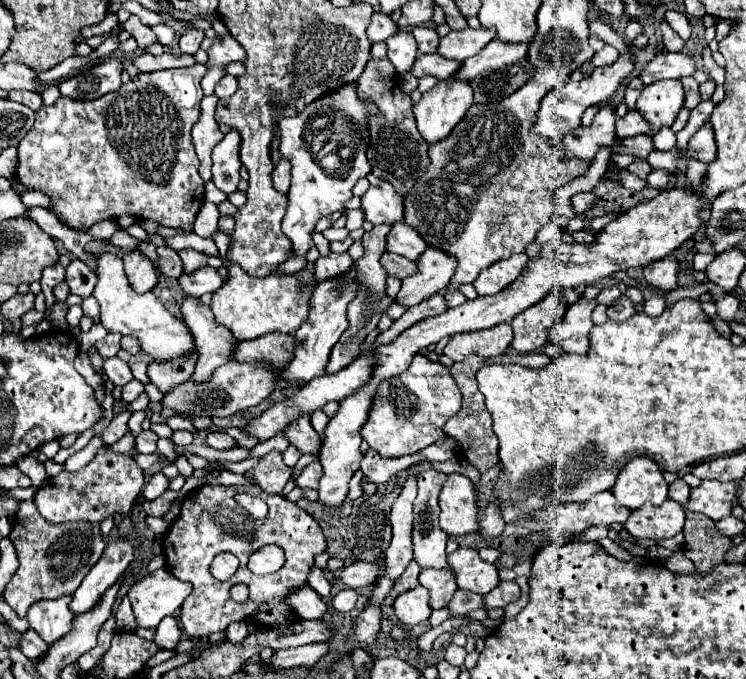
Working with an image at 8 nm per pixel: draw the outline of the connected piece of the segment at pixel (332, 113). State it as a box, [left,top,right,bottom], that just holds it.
[279,82,379,256]

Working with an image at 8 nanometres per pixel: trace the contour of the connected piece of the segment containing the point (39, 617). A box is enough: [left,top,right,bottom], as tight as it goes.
[27,596,75,644]

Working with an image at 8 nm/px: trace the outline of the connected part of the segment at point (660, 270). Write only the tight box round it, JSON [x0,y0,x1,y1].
[643,258,679,290]

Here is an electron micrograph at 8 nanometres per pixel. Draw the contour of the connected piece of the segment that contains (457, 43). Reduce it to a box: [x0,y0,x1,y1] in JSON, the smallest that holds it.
[439,28,495,62]

